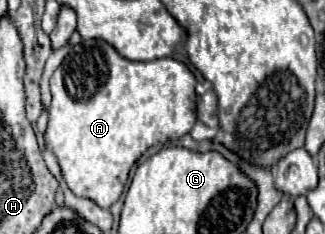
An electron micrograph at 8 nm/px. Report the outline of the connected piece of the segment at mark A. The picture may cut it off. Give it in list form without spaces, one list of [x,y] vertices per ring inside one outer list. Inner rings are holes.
[[[81,40],[81,44],[69,50],[61,66],[51,76],[51,94],[53,102],[49,108],[45,140],[59,162],[67,188],[75,196],[89,198],[101,208],[111,208],[119,200],[127,184],[129,170],[147,148],[189,134],[197,120],[195,76],[185,64],[173,58],[131,62],[119,56],[113,46],[101,40]]]

